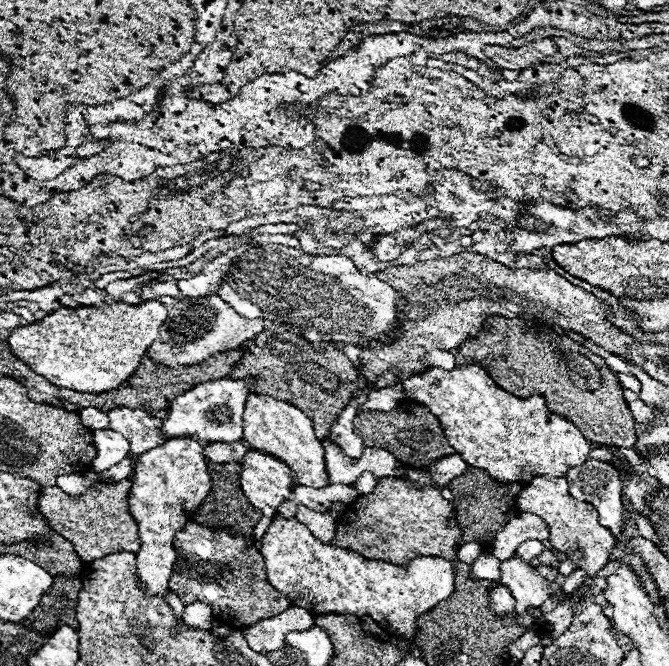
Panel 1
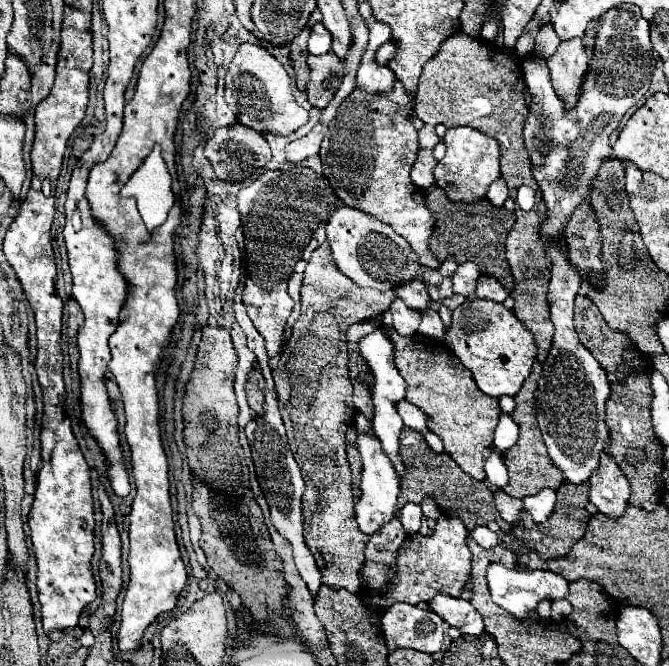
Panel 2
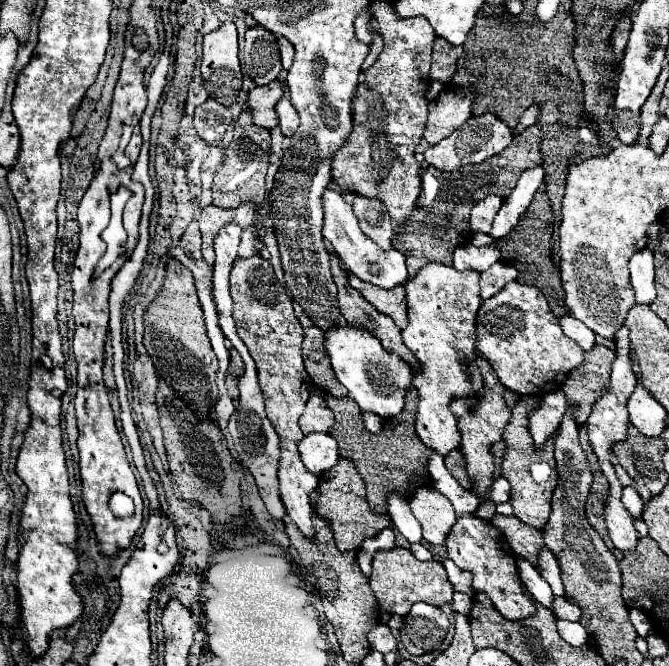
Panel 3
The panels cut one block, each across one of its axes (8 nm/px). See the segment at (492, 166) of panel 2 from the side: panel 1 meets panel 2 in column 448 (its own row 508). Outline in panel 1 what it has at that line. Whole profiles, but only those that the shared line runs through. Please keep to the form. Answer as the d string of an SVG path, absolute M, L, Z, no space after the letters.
M172 438L144 452L134 470L128 508L138 524L140 550L136 552L136 574L140 588L148 594L168 596L168 580L176 562L174 536L196 514L196 508L206 500L212 480L206 466L204 448L192 438Z

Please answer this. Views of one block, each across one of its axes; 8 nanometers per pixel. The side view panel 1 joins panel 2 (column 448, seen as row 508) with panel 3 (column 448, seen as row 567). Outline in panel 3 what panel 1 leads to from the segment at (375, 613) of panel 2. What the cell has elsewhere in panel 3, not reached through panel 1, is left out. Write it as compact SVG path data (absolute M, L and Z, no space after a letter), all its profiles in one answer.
M400 546L376 552L369 584L375 597L378 598L378 606L390 616L406 616L414 602L426 602L440 608L444 604L450 604L454 596L454 588L448 582L442 562L438 560L422 562L410 550Z

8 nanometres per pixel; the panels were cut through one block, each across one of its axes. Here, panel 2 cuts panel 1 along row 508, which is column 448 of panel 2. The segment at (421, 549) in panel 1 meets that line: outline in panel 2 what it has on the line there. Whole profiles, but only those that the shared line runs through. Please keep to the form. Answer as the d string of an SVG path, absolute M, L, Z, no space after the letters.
M386 328L386 336L394 344L394 364L402 378L406 380L406 400L414 406L418 406L426 414L426 424L432 432L436 432L446 446L446 452L456 460L456 464L470 474L476 480L484 480L484 460L492 454L492 438L494 438L494 428L498 426L500 420L500 406L496 398L486 396L484 392L478 390L474 384L470 370L462 368L462 362L450 352L448 344L444 340L434 340L424 334L414 334L414 336L400 336L394 328Z

